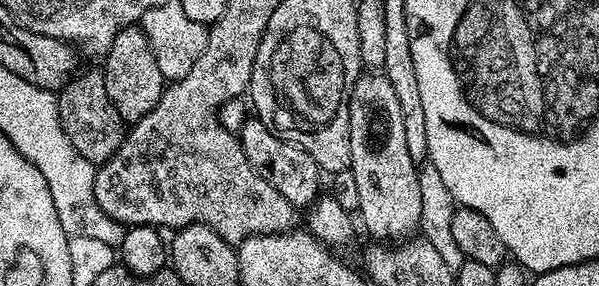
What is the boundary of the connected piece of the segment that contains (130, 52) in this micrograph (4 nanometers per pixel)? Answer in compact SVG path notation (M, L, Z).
M142 28L122 29L113 39L104 61L107 62L101 65L101 72L105 79L105 91L109 91L109 99L113 99L113 107L117 107L123 122L134 123L149 115L161 99L165 82Z

